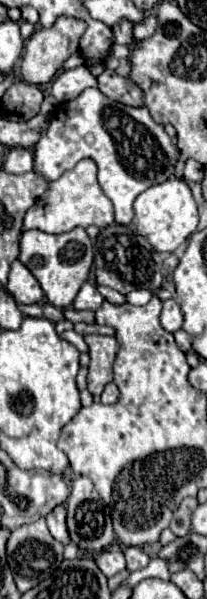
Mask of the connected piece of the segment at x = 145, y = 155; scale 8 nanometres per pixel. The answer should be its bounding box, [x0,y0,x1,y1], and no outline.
[33,89,179,225]

